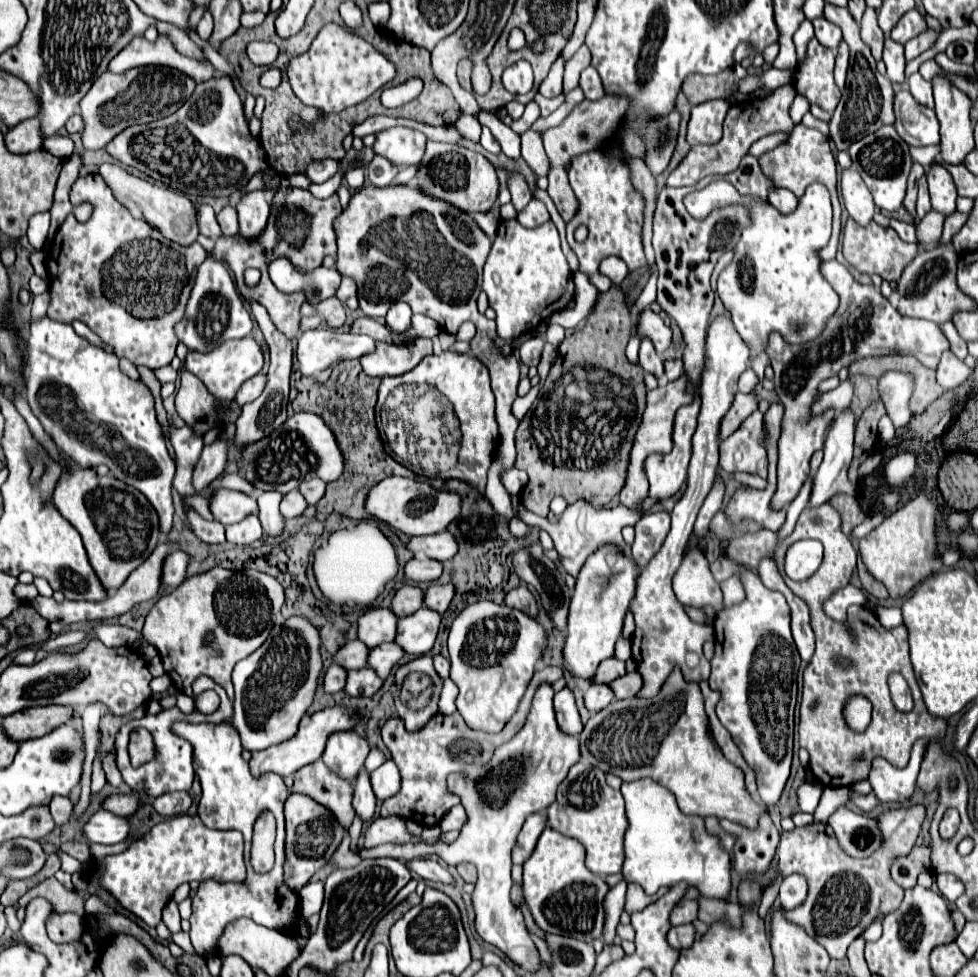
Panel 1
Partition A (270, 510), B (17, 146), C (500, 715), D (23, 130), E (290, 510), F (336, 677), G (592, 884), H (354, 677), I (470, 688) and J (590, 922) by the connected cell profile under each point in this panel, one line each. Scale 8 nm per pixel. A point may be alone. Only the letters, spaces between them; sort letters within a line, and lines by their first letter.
A
B D
C I
E
F
G J
H

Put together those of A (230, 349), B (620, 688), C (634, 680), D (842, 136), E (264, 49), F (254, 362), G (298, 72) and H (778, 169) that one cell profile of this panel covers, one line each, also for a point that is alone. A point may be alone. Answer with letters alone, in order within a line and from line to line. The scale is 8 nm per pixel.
A F
B C
D
E
G
H

